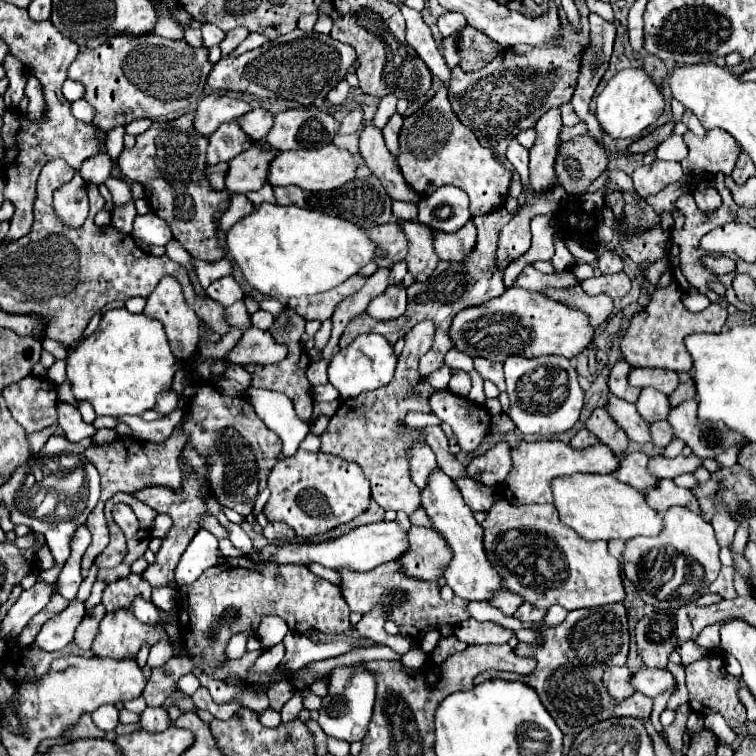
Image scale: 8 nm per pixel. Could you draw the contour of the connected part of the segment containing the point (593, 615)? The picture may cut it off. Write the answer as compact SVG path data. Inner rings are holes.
M622 603L570 611L560 625L548 629L542 635L544 635L542 647L532 647L528 643L520 643L516 647L516 655L536 659L536 671L532 671L532 675L484 671L476 677L474 683L500 677L500 679L522 681L534 687L544 707L550 711L550 715L562 729L562 733L570 733L570 735L576 735L582 729L608 717L638 717L638 719L650 717L650 711L653 709L652 698L635 692L622 702L616 702L602 685L604 669L610 665L624 665L628 655L630 635L628 635L628 623L626 623L626 609Z

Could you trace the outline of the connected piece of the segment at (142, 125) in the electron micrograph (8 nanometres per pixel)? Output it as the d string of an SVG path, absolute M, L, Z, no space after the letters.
M140 119L137 121L132 121L130 125L126 125L126 133L130 135L138 136L140 133L144 133L152 125L152 121L149 119Z

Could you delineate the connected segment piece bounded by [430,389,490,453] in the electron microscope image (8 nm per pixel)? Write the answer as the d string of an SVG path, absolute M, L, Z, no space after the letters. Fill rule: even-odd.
M436 391L430 397L432 413L448 423L458 439L458 447L472 453L480 447L484 437L490 433L490 413L484 405L476 405L466 397L454 395L452 391Z

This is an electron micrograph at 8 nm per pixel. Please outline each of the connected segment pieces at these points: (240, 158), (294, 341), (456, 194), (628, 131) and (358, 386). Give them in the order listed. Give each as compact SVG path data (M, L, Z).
M252 143L252 147L240 155L236 155L230 161L228 173L226 173L226 191L228 195L236 193L250 193L258 191L266 183L268 165L274 159L276 151L264 153L258 143Z
M292 311L290 319L282 317L282 315L276 315L278 323L284 325L280 335L278 335L278 341L284 341L288 343L288 359L282 359L280 363L274 363L274 365L246 365L246 369L252 373L252 387L262 387L262 389L272 389L272 391L280 391L284 395L290 397L290 401L294 403L294 409L298 413L298 417L303 421L310 421L313 416L314 399L311 394L311 385L308 385L308 379L306 379L306 369L308 369L308 353L306 349L302 347L300 343L300 335L304 333L304 319L300 315L296 315Z
M452 185L436 189L418 203L418 221L444 233L458 231L468 219L468 195Z
M644 69L618 71L596 97L596 119L606 135L612 139L638 137L648 125L652 125L664 111L664 97L658 87L650 81Z
M360 335L346 349L340 349L328 365L328 379L340 391L340 399L354 399L364 391L374 391L390 383L396 357L390 343L382 335Z

